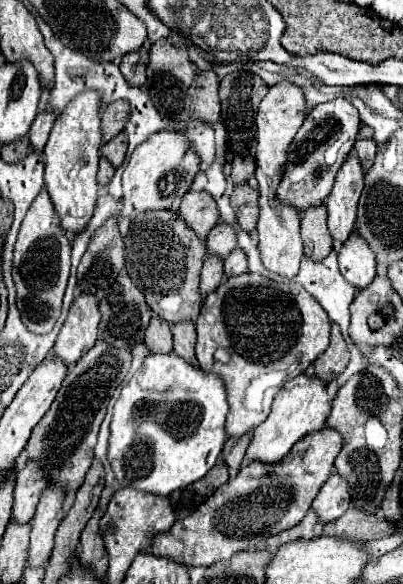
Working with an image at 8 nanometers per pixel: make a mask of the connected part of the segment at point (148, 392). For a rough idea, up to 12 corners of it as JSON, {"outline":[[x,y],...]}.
{"outline":[[149,355],[109,425],[115,479],[169,495],[225,437],[221,379]]}

